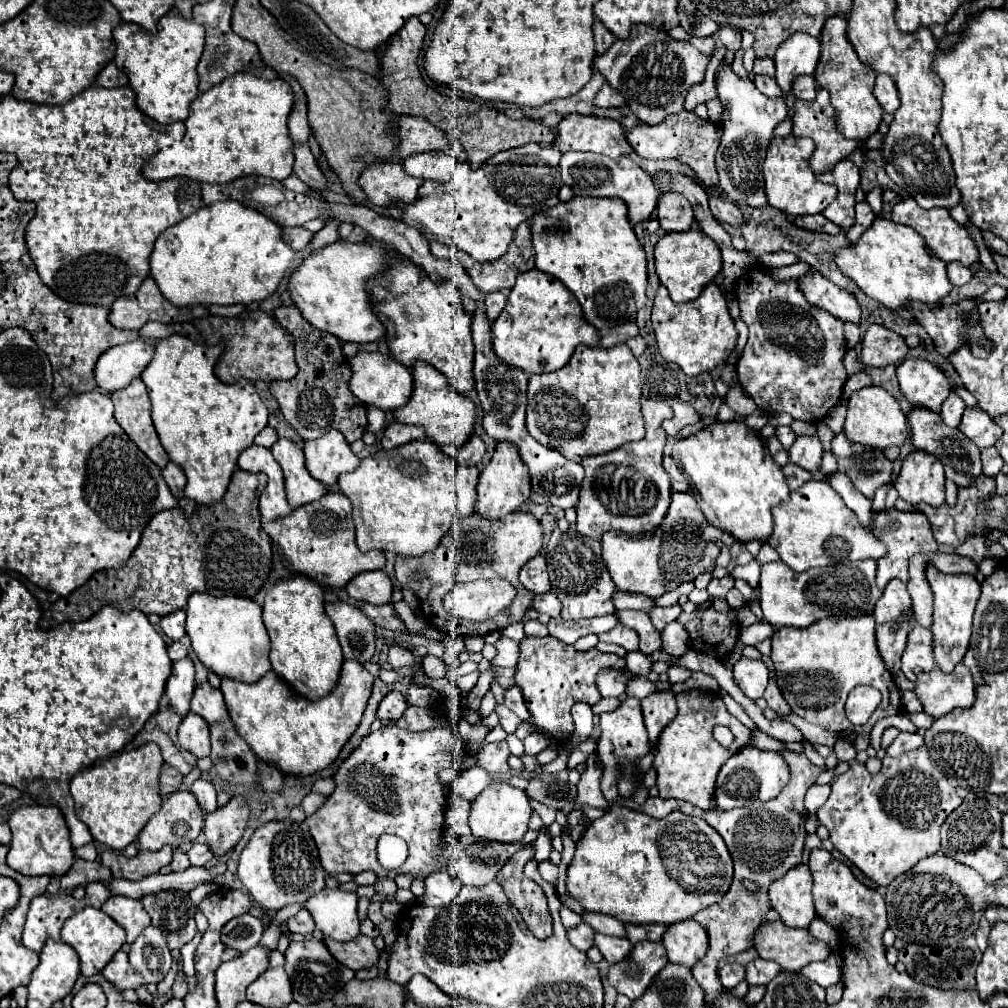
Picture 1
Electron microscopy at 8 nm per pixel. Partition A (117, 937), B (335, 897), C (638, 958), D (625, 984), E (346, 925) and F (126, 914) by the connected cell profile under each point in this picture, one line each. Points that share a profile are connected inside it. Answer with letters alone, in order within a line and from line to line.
A
B E
C D
F

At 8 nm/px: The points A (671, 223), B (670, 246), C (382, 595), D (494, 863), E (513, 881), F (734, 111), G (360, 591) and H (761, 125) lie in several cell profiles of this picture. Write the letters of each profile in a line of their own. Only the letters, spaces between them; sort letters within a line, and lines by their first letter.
A
B
C G
D
E
F H

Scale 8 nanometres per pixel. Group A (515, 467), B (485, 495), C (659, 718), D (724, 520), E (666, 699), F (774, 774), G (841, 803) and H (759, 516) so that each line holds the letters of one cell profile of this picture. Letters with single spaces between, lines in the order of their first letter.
A B
C E
D H
F
G

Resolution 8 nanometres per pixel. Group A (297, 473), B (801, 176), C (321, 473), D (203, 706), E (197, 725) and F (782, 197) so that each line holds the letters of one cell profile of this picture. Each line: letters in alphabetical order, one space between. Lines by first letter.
A
B F
C
D
E

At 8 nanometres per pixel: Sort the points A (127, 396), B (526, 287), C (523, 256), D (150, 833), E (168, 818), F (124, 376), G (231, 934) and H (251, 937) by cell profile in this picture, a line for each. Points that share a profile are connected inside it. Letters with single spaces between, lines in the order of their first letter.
A
B
C
D E
F
G H

